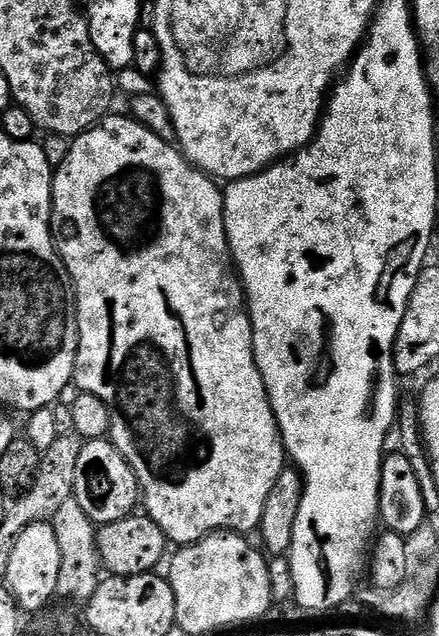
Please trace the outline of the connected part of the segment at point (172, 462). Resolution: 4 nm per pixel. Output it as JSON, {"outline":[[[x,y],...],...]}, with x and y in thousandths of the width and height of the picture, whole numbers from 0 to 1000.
{"outline":[[[248,179],[219,200],[171,215],[155,226],[146,253],[125,259],[118,278],[118,376],[173,461],[178,550],[171,608],[178,607],[182,616],[214,619],[214,626],[244,638],[255,654],[246,686],[269,714],[287,720],[305,752],[319,759],[326,803],[360,821],[385,851],[401,858],[449,854],[483,836],[581,838],[592,827],[597,802],[606,802],[606,781],[615,778],[624,758],[633,758],[633,745],[642,745],[651,734],[651,712],[629,653],[606,619],[606,601],[597,601],[597,588],[579,563],[574,502],[565,497],[556,450],[547,445],[519,385],[503,291],[456,264],[444,264],[399,225],[360,217],[360,211],[342,211],[342,204],[303,189],[298,181]]]}

